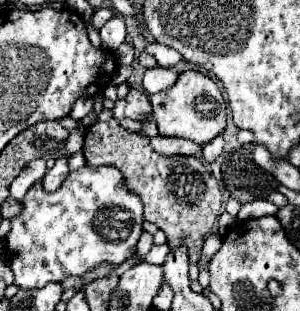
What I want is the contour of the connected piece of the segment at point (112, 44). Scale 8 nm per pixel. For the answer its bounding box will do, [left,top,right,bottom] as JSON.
[99,16,127,52]

